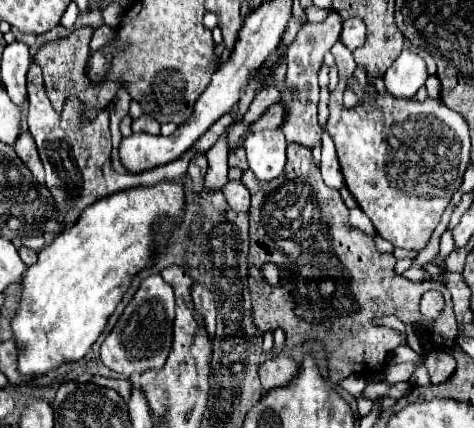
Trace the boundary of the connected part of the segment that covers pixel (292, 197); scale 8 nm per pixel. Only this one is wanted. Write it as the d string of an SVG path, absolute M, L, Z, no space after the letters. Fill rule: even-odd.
M288 143L288 163L282 171L280 177L272 179L272 181L258 181L254 177L252 171L246 171L242 175L242 183L248 187L250 195L252 195L252 205L250 205L250 277L248 277L248 285L250 285L250 297L252 297L252 307L254 307L254 323L256 327L264 333L268 329L276 329L276 327L282 327L286 331L286 345L290 347L296 347L298 343L302 341L308 341L308 339L318 339L326 345L326 349L330 351L330 357L328 357L328 365L330 365L330 377L334 383L342 383L346 377L350 375L360 375L360 373L376 373L384 367L386 363L386 357L390 355L390 349L392 349L392 335L394 331L392 329L386 329L386 327L380 327L380 325L372 325L374 319L382 319L386 315L396 315L402 323L410 323L410 325L418 325L420 329L426 329L426 331L434 331L446 339L456 339L458 337L458 323L456 323L456 317L454 317L454 311L452 311L452 299L450 299L450 291L446 291L444 285L440 285L438 281L422 281L422 283L414 283L414 281L408 281L404 277L400 277L396 271L394 271L394 265L396 265L396 259L394 255L390 253L378 253L376 247L374 247L374 241L370 235L366 235L364 231L360 229L352 229L350 223L348 223L348 207L344 205L340 193L336 189L328 189L322 181L322 175L320 175L320 169L316 167L314 159L312 159L312 151L308 147L302 147L298 143ZM430 289L436 289L442 293L446 305L444 305L444 311L434 319L434 323L426 321L424 315L420 313L418 309L418 303L420 303L420 297L424 291L430 291Z

